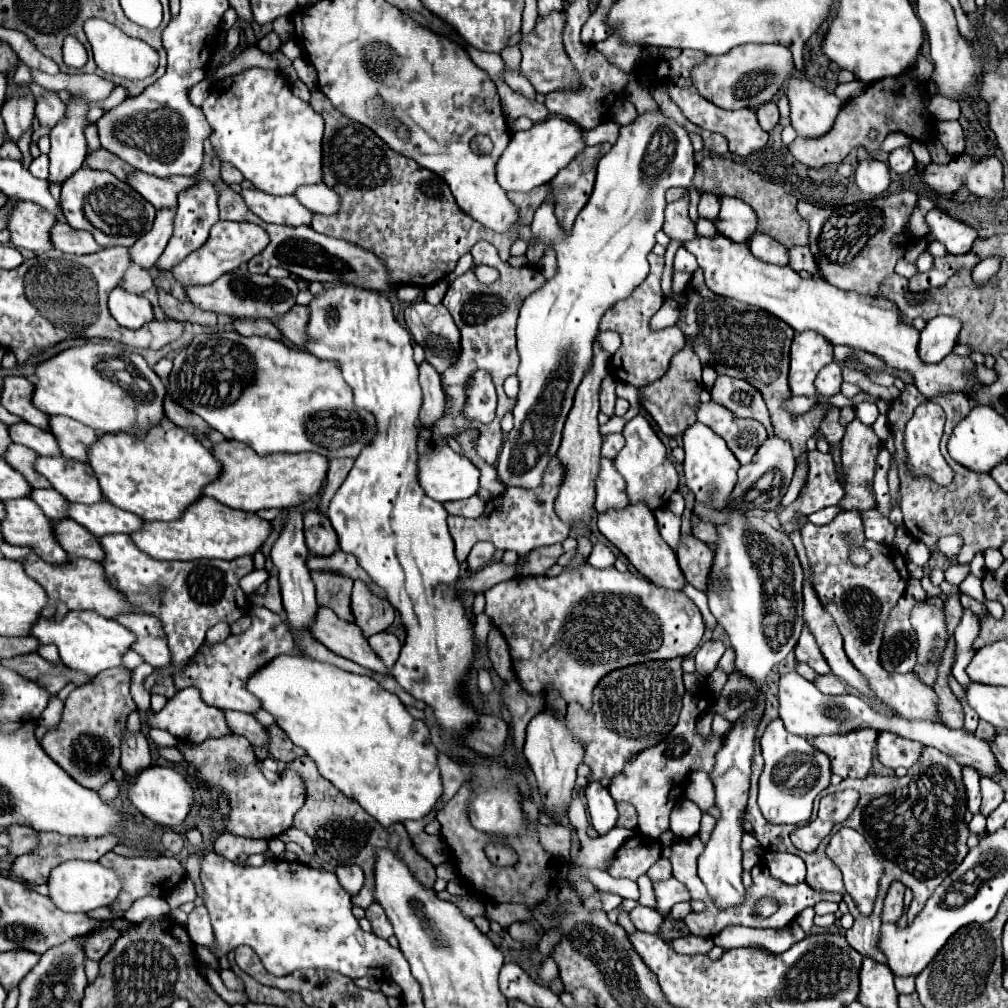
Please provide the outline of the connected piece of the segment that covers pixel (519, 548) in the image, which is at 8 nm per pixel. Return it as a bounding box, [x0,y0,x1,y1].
[448,455,572,563]

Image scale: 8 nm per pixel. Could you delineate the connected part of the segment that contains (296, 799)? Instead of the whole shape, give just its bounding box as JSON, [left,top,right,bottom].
[178,735,306,839]

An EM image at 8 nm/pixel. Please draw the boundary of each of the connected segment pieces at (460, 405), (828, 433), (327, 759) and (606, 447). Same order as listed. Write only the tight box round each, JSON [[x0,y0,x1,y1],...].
[[432,241,546,465],[818,407,844,443],[248,655,442,827],[602,433,624,459]]

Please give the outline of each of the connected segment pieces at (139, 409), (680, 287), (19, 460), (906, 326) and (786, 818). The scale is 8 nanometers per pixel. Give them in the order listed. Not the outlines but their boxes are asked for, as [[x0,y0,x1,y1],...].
[[34,343,166,433],[672,271,692,295],[4,443,52,489],[684,237,984,399],[758,719,830,825]]

